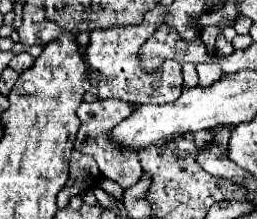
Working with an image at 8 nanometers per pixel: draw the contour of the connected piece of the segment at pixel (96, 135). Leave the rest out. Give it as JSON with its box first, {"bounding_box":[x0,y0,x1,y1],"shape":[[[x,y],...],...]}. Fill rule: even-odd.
{"bounding_box":[75,99,143,189],"shape":[[[119,99],[95,101],[95,103],[91,103],[91,105],[89,105],[87,101],[83,101],[81,107],[77,109],[77,115],[79,115],[79,119],[81,119],[81,127],[79,127],[79,133],[77,133],[77,139],[75,139],[75,141],[87,141],[87,155],[91,155],[91,157],[97,161],[101,173],[103,173],[107,179],[115,181],[115,183],[117,183],[119,187],[123,187],[123,189],[127,189],[129,185],[133,185],[133,183],[141,177],[143,171],[141,171],[141,165],[139,165],[139,169],[137,169],[139,159],[137,159],[135,153],[129,153],[129,151],[125,151],[125,149],[121,149],[121,147],[115,147],[115,145],[111,145],[107,139],[109,139],[109,129],[113,129],[117,123],[121,123],[125,117],[129,117],[129,113],[131,113],[129,103],[119,101]]]}

